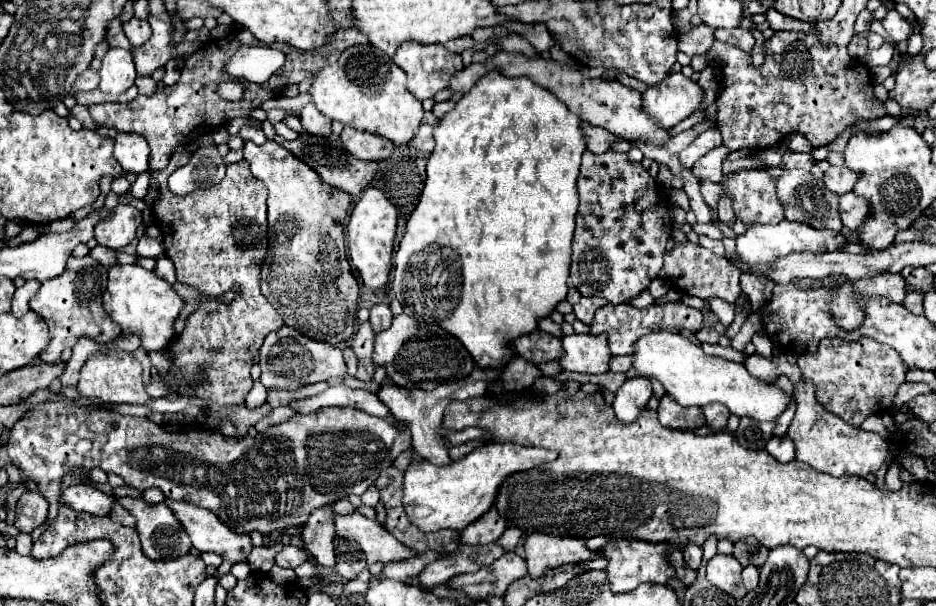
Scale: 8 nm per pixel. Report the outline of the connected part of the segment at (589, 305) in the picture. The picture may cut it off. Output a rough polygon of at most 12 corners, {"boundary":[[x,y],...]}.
{"boundary":[[597,296],[581,298],[573,314],[583,324],[591,324],[597,308],[607,300]]}

